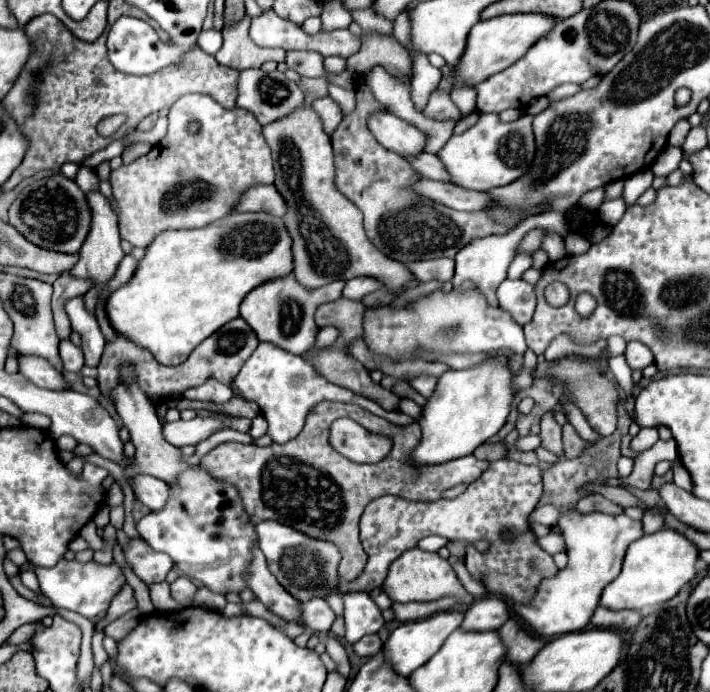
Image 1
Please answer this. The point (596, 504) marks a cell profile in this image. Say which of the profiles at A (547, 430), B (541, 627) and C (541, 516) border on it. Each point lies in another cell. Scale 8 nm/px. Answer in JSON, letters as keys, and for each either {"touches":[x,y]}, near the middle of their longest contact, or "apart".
{"A":"apart","B":{"touches":[597,511]},"C":"apart"}

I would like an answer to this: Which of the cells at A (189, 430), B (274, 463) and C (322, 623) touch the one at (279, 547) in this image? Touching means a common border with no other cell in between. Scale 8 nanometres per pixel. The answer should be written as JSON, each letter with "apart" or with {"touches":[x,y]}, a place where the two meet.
{"A":"apart","B":{"touches":[309,538]},"C":{"touches":[311,597]}}

